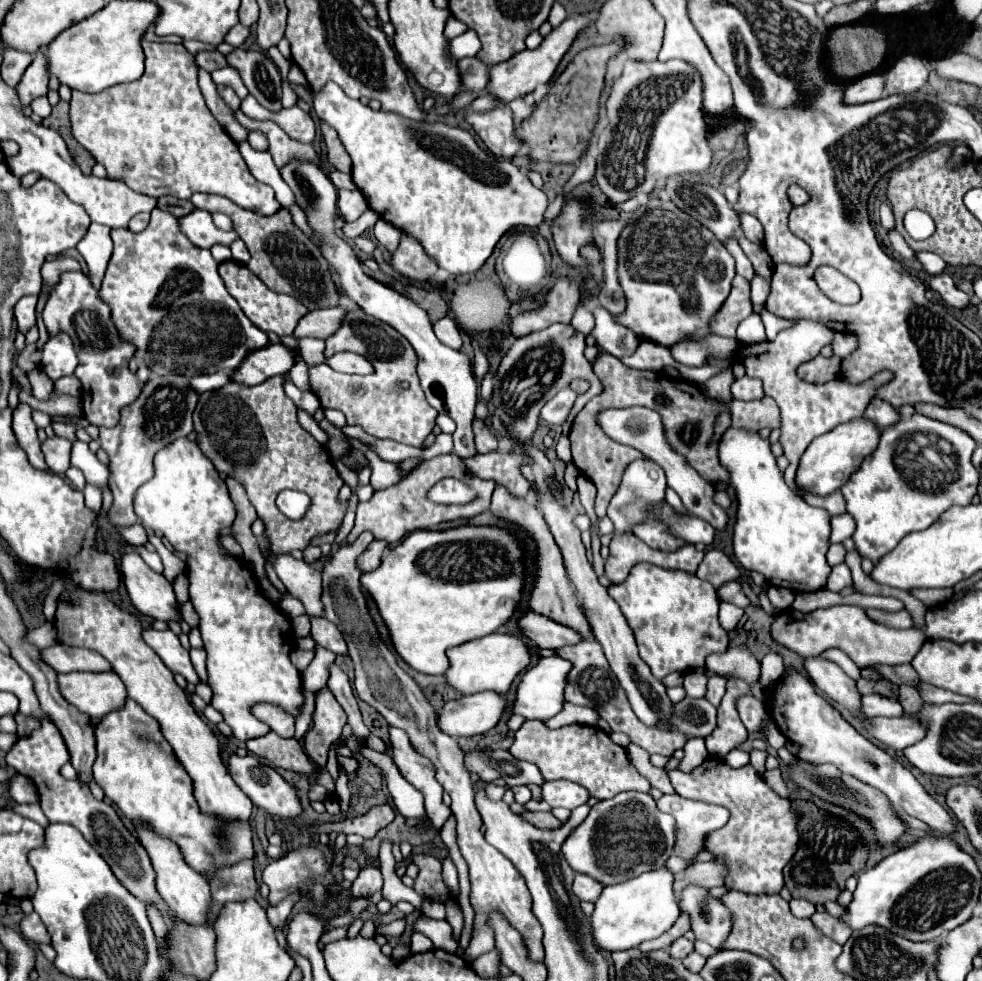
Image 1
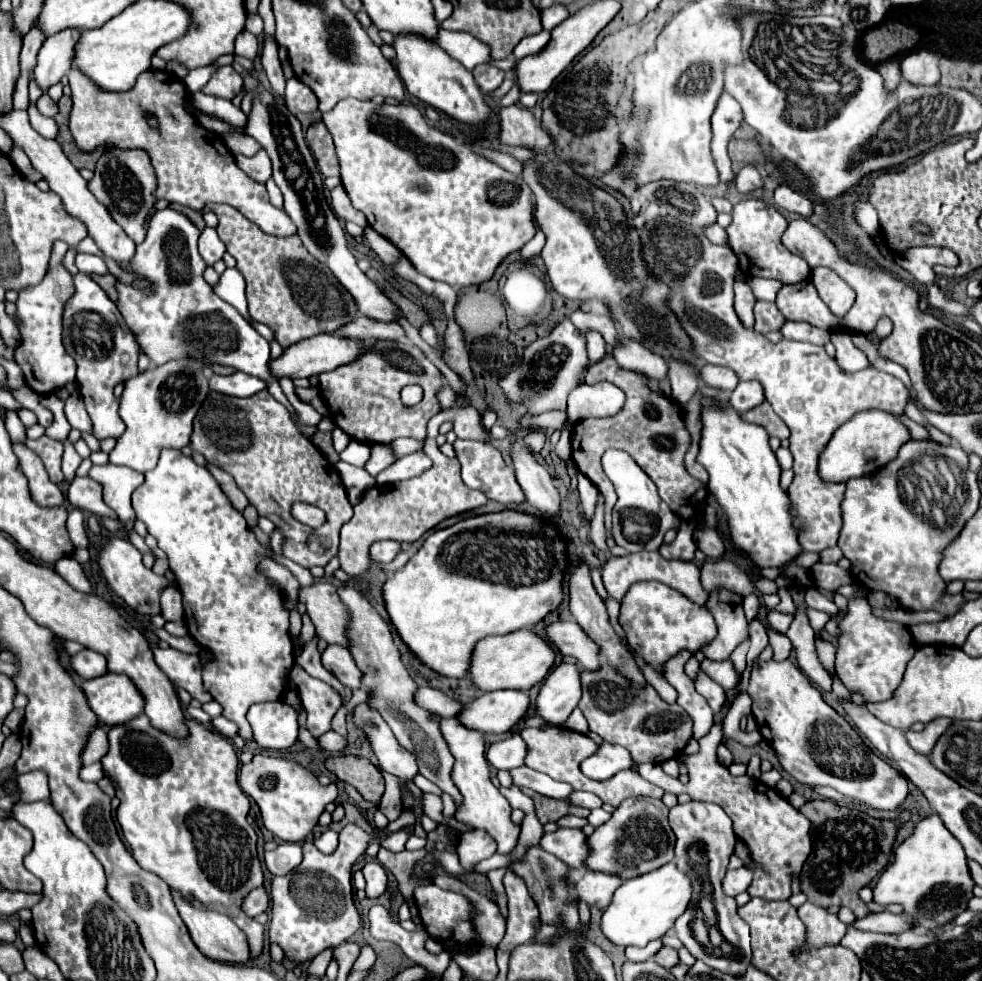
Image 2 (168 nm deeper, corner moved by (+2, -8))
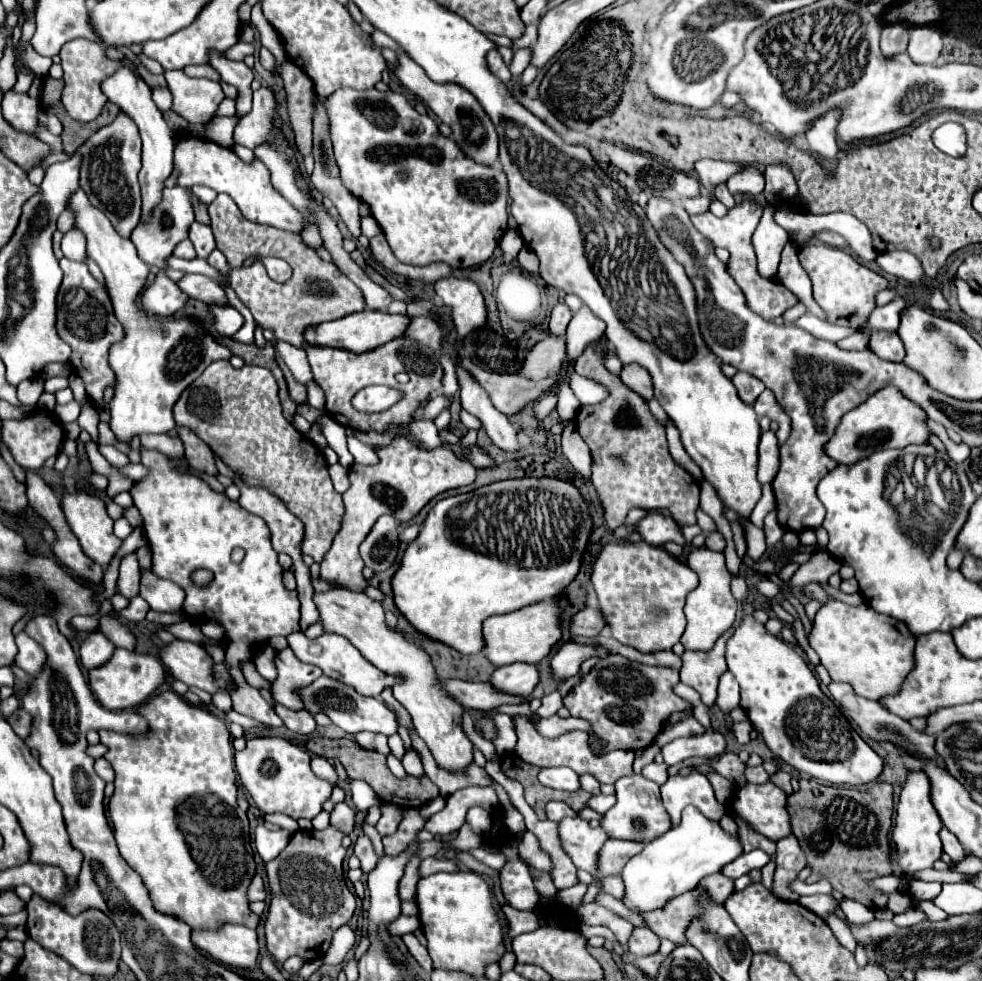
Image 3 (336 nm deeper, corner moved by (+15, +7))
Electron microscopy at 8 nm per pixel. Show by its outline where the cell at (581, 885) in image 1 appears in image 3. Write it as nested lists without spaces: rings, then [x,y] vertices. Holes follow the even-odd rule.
[[[609,839],[603,849],[601,849],[601,863],[599,863],[599,873],[601,877],[621,873],[627,861],[641,853],[645,843],[641,841],[623,841],[623,839]]]

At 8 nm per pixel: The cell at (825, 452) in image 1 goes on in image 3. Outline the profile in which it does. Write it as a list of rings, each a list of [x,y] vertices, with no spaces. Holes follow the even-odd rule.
[[[887,385],[873,393],[857,409],[845,413],[837,433],[827,443],[827,451],[837,463],[853,465],[883,449],[903,449],[911,443],[925,445],[929,443],[929,437],[931,429],[927,427],[927,413],[917,403],[907,399],[897,387]]]

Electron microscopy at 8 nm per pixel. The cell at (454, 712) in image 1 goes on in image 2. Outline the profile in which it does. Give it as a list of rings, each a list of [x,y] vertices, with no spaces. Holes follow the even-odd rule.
[[[496,690],[464,704],[458,720],[466,728],[482,734],[504,734],[518,724],[518,720],[526,714],[528,704],[530,700],[526,692]]]

